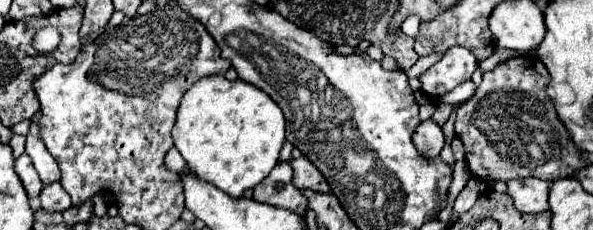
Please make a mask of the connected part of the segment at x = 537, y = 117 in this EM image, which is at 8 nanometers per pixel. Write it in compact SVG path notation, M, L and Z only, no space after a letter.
M518 56L484 72L476 94L458 108L454 130L466 148L466 162L472 174L484 182L514 180L514 178L562 178L562 122L556 114L554 102L546 94L550 74L536 56Z

